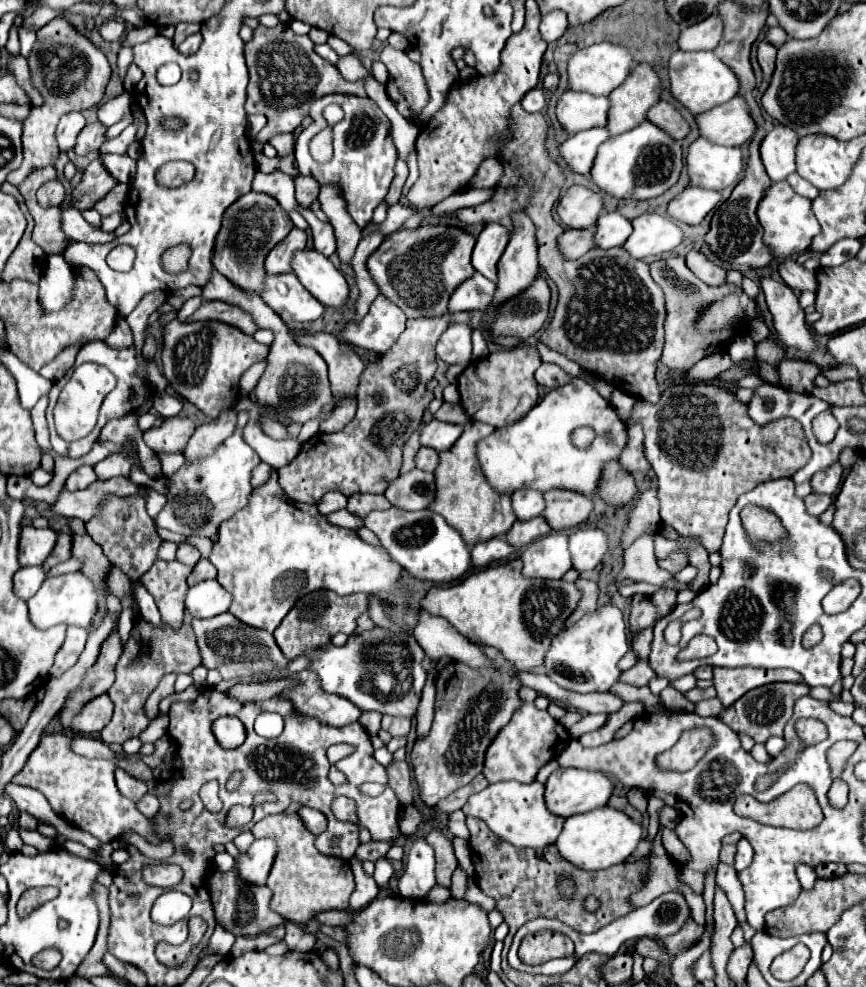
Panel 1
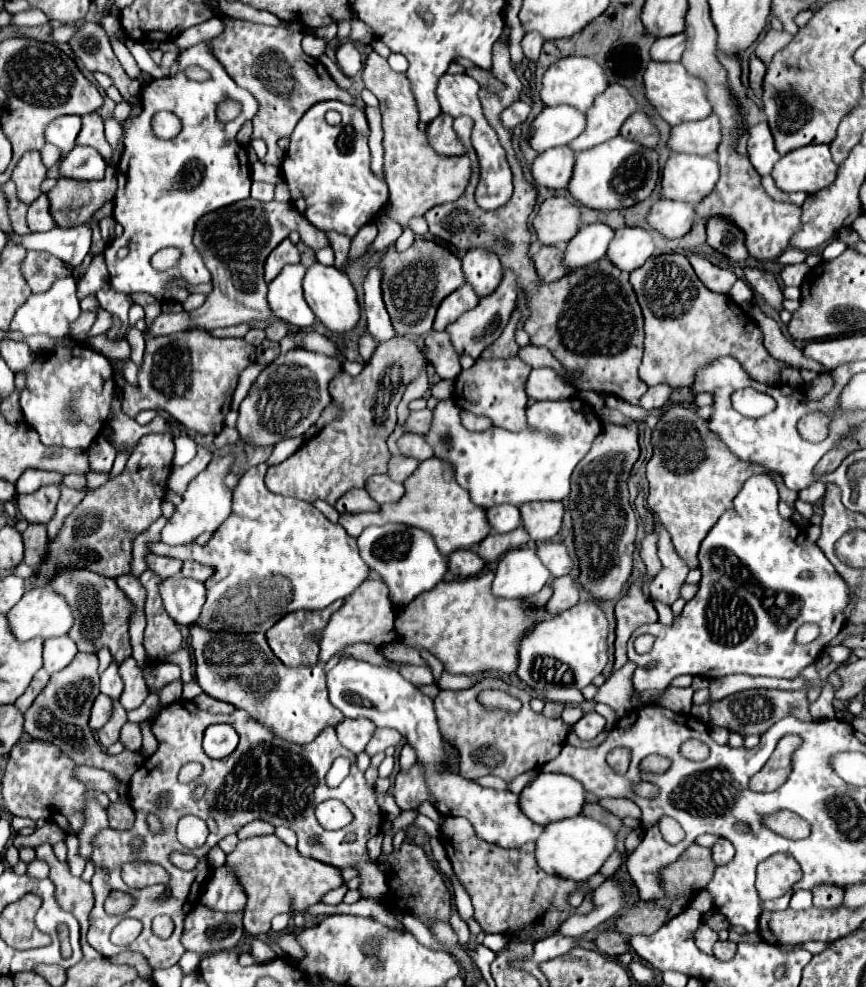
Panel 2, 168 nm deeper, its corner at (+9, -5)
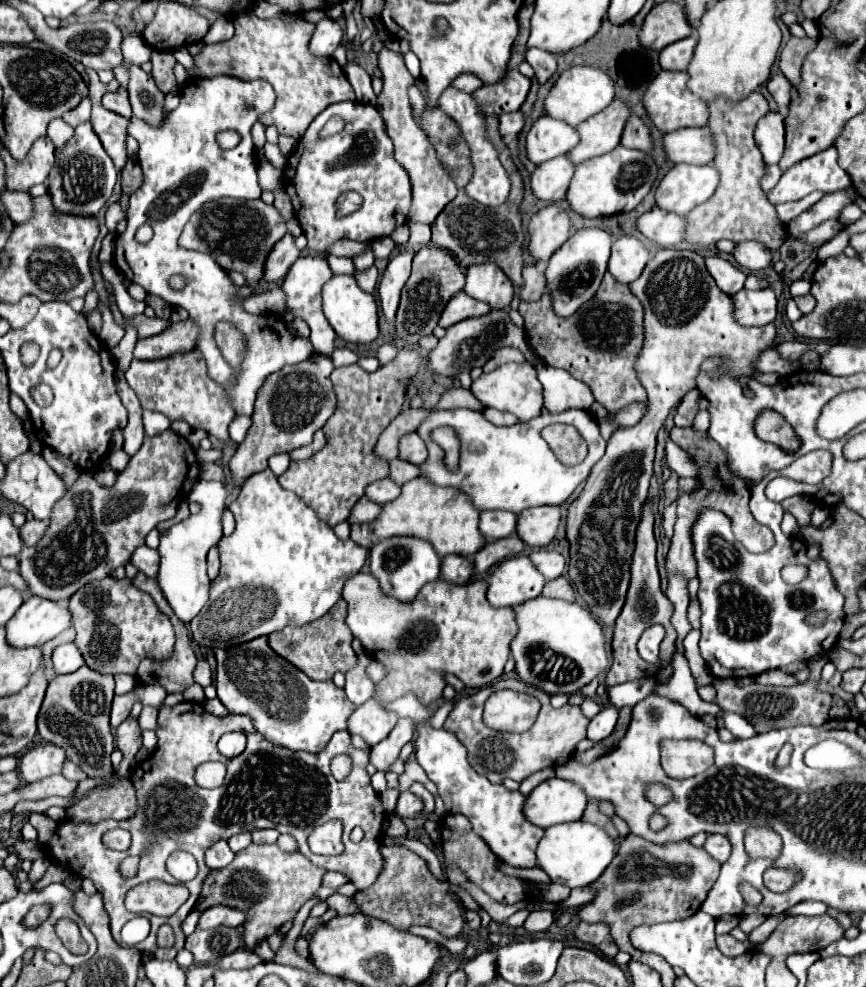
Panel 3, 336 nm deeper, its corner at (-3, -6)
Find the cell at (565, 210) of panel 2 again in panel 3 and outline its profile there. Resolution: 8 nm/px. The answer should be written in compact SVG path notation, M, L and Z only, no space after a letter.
M550 204L542 210L538 210L530 224L530 254L536 260L548 262L548 258L570 238L572 220L568 212L556 204Z

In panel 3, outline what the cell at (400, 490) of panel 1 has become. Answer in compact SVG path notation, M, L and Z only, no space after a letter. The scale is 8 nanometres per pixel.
M384 478L384 480L378 480L378 482L372 482L372 486L368 486L366 490L366 496L376 502L376 504L386 504L386 502L392 502L400 496L402 488L392 482L390 478Z

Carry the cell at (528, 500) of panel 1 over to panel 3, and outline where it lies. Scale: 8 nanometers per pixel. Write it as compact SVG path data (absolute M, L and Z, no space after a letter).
M488 510L480 514L480 532L484 532L486 540L506 538L508 534L516 532L518 516L506 510Z

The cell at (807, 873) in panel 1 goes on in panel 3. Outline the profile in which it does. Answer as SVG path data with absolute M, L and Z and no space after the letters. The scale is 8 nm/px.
M804 900L804 902L796 904L796 906L792 906L786 914L790 914L790 916L796 916L796 914L804 914L804 916L818 916L818 914L824 914L824 912L826 912L826 908L828 908L828 906L824 906L824 904L822 904L822 902L818 902L818 900Z

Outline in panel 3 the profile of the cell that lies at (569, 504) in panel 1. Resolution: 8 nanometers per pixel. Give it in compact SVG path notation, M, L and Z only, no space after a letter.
M538 506L520 512L516 534L528 542L528 546L544 548L556 538L556 530L562 520L560 506Z

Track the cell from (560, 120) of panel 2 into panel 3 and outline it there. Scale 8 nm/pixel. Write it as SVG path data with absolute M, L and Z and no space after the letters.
M542 116L534 122L526 136L526 152L534 164L568 154L580 142L580 134L574 126L552 116Z

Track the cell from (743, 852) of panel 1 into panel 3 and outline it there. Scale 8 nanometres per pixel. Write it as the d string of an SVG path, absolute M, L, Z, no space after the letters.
M710 834L706 844L704 844L704 850L708 850L708 854L712 858L716 858L718 862L726 862L730 858L730 852L732 852L732 846L730 846L730 840L722 834Z

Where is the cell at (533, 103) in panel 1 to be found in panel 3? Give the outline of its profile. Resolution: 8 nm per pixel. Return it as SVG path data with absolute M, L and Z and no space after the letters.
M510 112L510 114L500 116L500 134L502 136L518 136L522 126L524 126L522 112Z

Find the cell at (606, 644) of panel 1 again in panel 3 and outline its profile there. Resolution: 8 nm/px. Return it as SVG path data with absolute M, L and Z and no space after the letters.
M534 598L514 608L518 620L518 634L512 642L512 656L516 660L516 672L522 682L544 690L546 694L576 694L588 682L608 672L612 654L606 646L606 636L592 618L592 612L576 602Z

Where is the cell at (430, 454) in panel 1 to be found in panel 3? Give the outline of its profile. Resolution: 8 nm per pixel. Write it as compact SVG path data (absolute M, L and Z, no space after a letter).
M394 458L390 462L390 478L396 482L396 484L406 484L410 480L414 480L416 476L420 476L420 468L412 462L406 462L402 458Z

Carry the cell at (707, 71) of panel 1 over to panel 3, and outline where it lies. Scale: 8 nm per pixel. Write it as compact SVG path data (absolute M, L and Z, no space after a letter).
M662 70L650 90L646 90L644 94L644 106L652 118L652 122L656 124L658 130L662 132L674 132L678 128L688 128L688 126L706 126L708 124L708 104L706 100L702 100L700 96L696 96L690 88L688 88L688 74L686 72L670 72L670 70Z

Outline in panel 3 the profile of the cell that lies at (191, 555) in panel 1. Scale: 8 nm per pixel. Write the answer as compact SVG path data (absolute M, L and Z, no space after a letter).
M140 546L140 550L136 550L136 554L132 554L132 564L134 564L140 572L156 578L156 576L158 576L158 568L160 568L158 550L152 550L152 548L148 548L148 546Z

